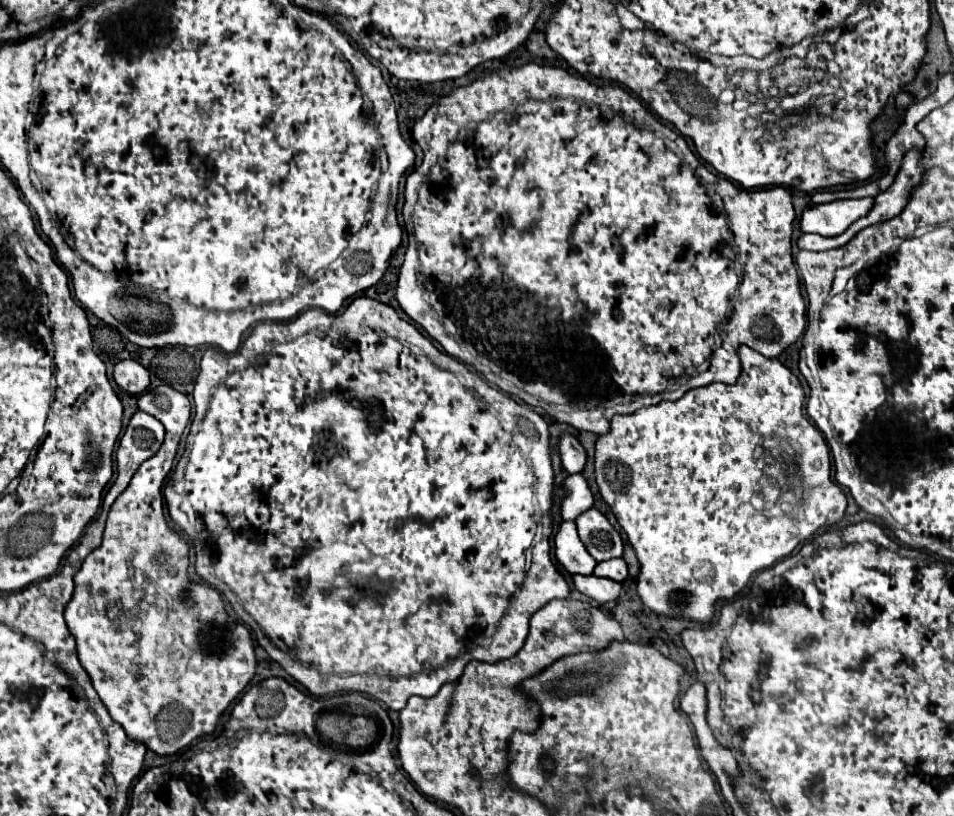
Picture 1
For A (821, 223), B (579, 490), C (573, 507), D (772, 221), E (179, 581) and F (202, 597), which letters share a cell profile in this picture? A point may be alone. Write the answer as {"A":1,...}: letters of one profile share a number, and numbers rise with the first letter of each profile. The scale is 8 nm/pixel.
{"A":1,"B":2,"C":2,"D":3,"E":4,"F":4}

